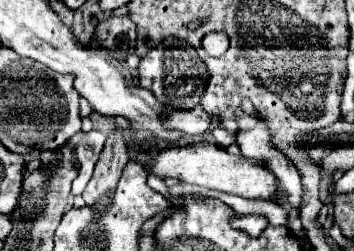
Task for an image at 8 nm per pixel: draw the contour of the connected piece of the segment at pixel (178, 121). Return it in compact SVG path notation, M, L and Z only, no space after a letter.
M195 107L193 111L169 111L169 127L177 127L187 135L203 135L209 131L211 117L203 111L203 107Z

